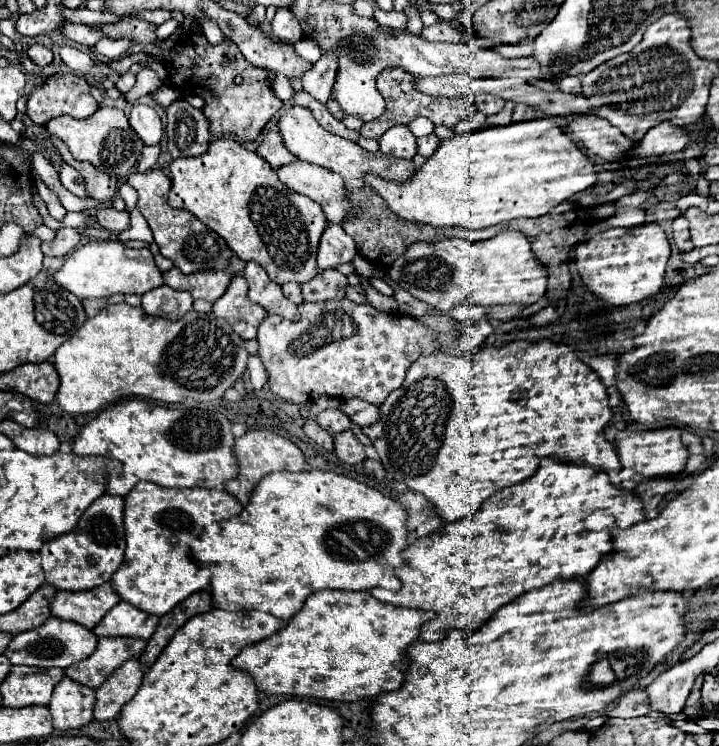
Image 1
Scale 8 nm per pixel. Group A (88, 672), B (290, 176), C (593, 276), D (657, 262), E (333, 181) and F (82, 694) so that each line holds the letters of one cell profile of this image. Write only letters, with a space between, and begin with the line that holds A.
A
B E
C D
F

